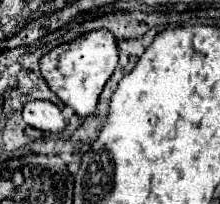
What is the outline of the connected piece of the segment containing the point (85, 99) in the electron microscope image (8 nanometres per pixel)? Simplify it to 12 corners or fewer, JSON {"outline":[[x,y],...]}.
{"outline":[[91,30],[39,60],[47,86],[79,116],[117,66],[115,36]]}

